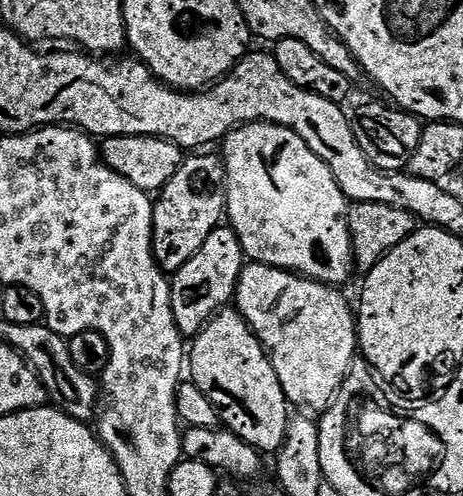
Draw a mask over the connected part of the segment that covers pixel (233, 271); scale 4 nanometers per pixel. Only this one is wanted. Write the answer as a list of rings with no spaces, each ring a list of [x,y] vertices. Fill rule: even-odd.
[[[222,225],[216,227],[203,241],[203,249],[187,261],[187,265],[180,267],[171,279],[171,309],[175,315],[175,325],[182,336],[196,337],[199,332],[206,330],[209,318],[237,294],[237,282],[241,270],[246,265],[245,250],[237,239],[232,227]]]

